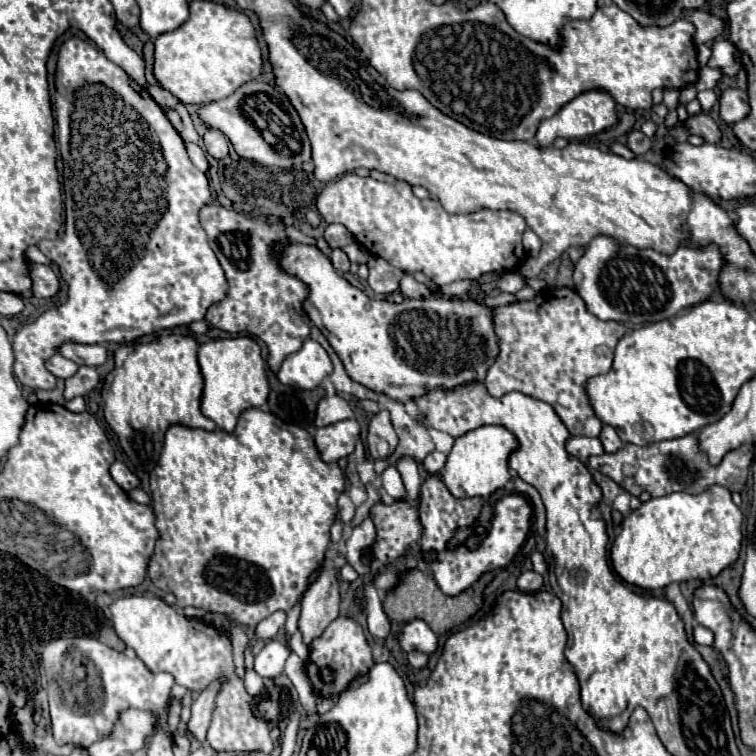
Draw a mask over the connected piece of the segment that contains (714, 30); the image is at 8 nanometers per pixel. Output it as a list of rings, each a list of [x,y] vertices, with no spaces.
[[[690,11],[690,13],[686,13],[686,19],[696,25],[696,35],[694,35],[696,45],[714,41],[726,29],[724,19],[720,19],[720,17],[706,11]]]

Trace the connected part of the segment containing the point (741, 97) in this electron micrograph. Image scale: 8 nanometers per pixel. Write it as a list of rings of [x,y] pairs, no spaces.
[[[726,89],[720,97],[720,115],[728,125],[748,117],[748,93],[740,89]]]

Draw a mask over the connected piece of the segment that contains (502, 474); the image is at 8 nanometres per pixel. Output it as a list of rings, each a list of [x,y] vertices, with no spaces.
[[[484,425],[468,431],[454,441],[454,447],[448,453],[448,461],[442,471],[444,485],[454,497],[490,497],[510,481],[508,455],[514,451],[514,447],[516,437],[502,425]]]

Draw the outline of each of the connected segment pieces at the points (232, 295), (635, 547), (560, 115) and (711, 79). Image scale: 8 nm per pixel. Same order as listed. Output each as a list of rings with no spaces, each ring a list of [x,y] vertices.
[[[210,203],[200,209],[200,225],[208,233],[208,245],[216,253],[226,279],[226,297],[208,307],[204,319],[210,327],[226,333],[248,333],[262,339],[268,347],[268,365],[276,373],[286,355],[296,353],[310,337],[312,321],[304,311],[308,297],[308,285],[298,277],[288,275],[280,267],[276,253],[278,245],[288,245],[286,225],[282,221],[268,223],[268,217],[246,217],[234,209],[226,209],[220,203]]]
[[[710,487],[700,495],[684,495],[684,493],[670,493],[664,497],[648,499],[638,509],[630,511],[622,521],[622,531],[616,537],[610,559],[614,571],[630,585],[638,585],[642,589],[654,591],[666,587],[670,583],[688,581],[692,577],[712,579],[716,577],[726,565],[738,559],[742,547],[742,513],[732,503],[730,491],[726,487]]]
[[[586,91],[586,93],[578,95],[576,99],[572,99],[570,103],[566,103],[554,117],[544,119],[540,123],[538,133],[536,133],[536,141],[538,141],[536,145],[538,147],[550,147],[556,137],[584,139],[588,135],[596,135],[600,131],[606,131],[608,127],[612,127],[616,123],[614,107],[616,107],[616,103],[608,93],[604,93],[604,91]]]
[[[702,67],[700,69],[700,79],[698,79],[698,85],[696,89],[702,91],[702,89],[716,89],[716,85],[720,83],[722,79],[722,69],[712,69],[712,67]]]

